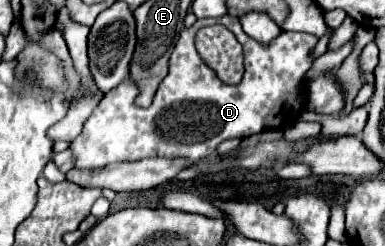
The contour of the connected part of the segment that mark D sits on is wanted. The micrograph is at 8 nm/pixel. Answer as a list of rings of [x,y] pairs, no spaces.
[[[222,16],[216,18],[214,24],[224,24],[242,46],[246,46],[246,78],[236,84],[228,86],[218,80],[214,70],[210,70],[202,58],[198,56],[194,48],[194,34],[200,28],[200,24],[194,24],[192,28],[184,28],[180,34],[180,40],[170,56],[170,74],[162,80],[157,91],[156,98],[150,108],[136,106],[138,86],[128,80],[112,88],[104,94],[98,108],[92,112],[92,116],[86,120],[82,134],[70,144],[70,150],[74,154],[74,168],[78,170],[96,170],[104,168],[112,162],[134,162],[142,158],[186,158],[190,162],[200,162],[208,156],[216,154],[216,148],[220,142],[228,138],[248,138],[252,134],[260,134],[262,130],[284,130],[288,124],[294,124],[294,120],[300,118],[300,112],[304,110],[306,100],[306,74],[314,66],[314,46],[318,42],[316,36],[304,34],[304,32],[280,32],[278,38],[274,38],[268,44],[262,44],[254,38],[250,38],[242,28],[236,16]]]

